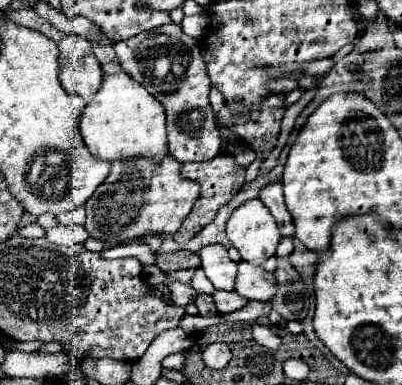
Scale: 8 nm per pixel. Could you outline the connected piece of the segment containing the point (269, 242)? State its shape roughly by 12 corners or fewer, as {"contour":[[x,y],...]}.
{"contour":[[252,198],[232,210],[226,234],[242,260],[262,264],[282,238]]}

